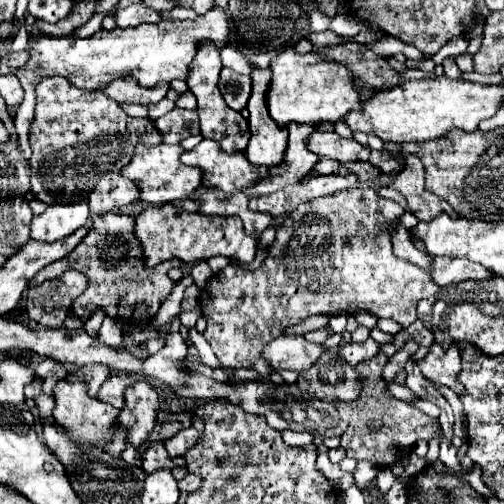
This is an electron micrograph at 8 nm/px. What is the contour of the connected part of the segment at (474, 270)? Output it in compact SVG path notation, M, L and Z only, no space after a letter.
M433 258L433 278L439 286L449 286L449 284L459 284L463 280L487 280L491 278L491 272L485 266L467 262L467 258Z

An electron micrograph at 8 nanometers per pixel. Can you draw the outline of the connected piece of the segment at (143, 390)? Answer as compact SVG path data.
M135 382L125 390L125 408L121 410L119 424L127 438L127 448L121 452L121 458L135 468L143 468L143 456L139 446L147 442L147 436L155 428L155 418L159 412L159 400L153 386L147 382Z

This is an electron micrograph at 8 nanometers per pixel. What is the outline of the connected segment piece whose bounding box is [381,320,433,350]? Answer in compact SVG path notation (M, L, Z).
M417 320L415 324L403 328L403 330L399 332L399 336L401 336L401 338L397 338L395 344L393 344L393 342L391 342L391 344L383 344L381 350L383 350L385 346L389 346L389 348L391 348L391 346L397 346L397 344L401 344L401 342L405 342L405 340L415 340L415 342L419 342L421 346L431 346L431 342L433 342L433 334L431 334L431 330L423 328L421 320Z

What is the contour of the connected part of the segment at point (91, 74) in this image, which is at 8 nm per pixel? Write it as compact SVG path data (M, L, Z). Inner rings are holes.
M211 8L195 20L161 20L155 24L139 24L133 28L99 30L91 38L43 36L33 38L29 46L29 62L17 72L23 90L35 90L45 76L65 76L83 90L99 90L117 78L133 78L139 86L151 88L161 82L187 80L187 70L195 58L201 40L211 40L219 50L231 44L235 24L223 8Z

